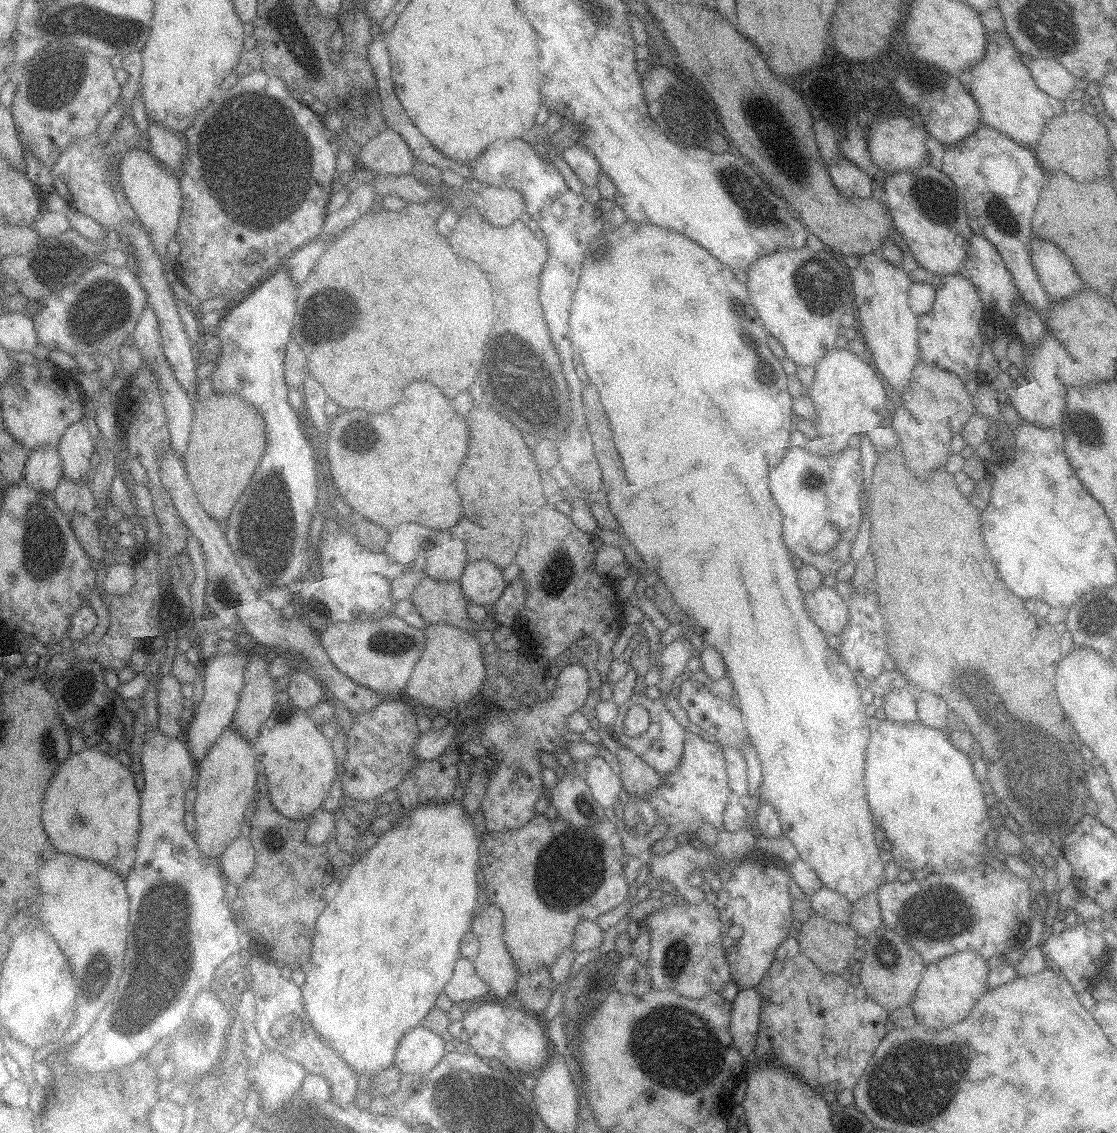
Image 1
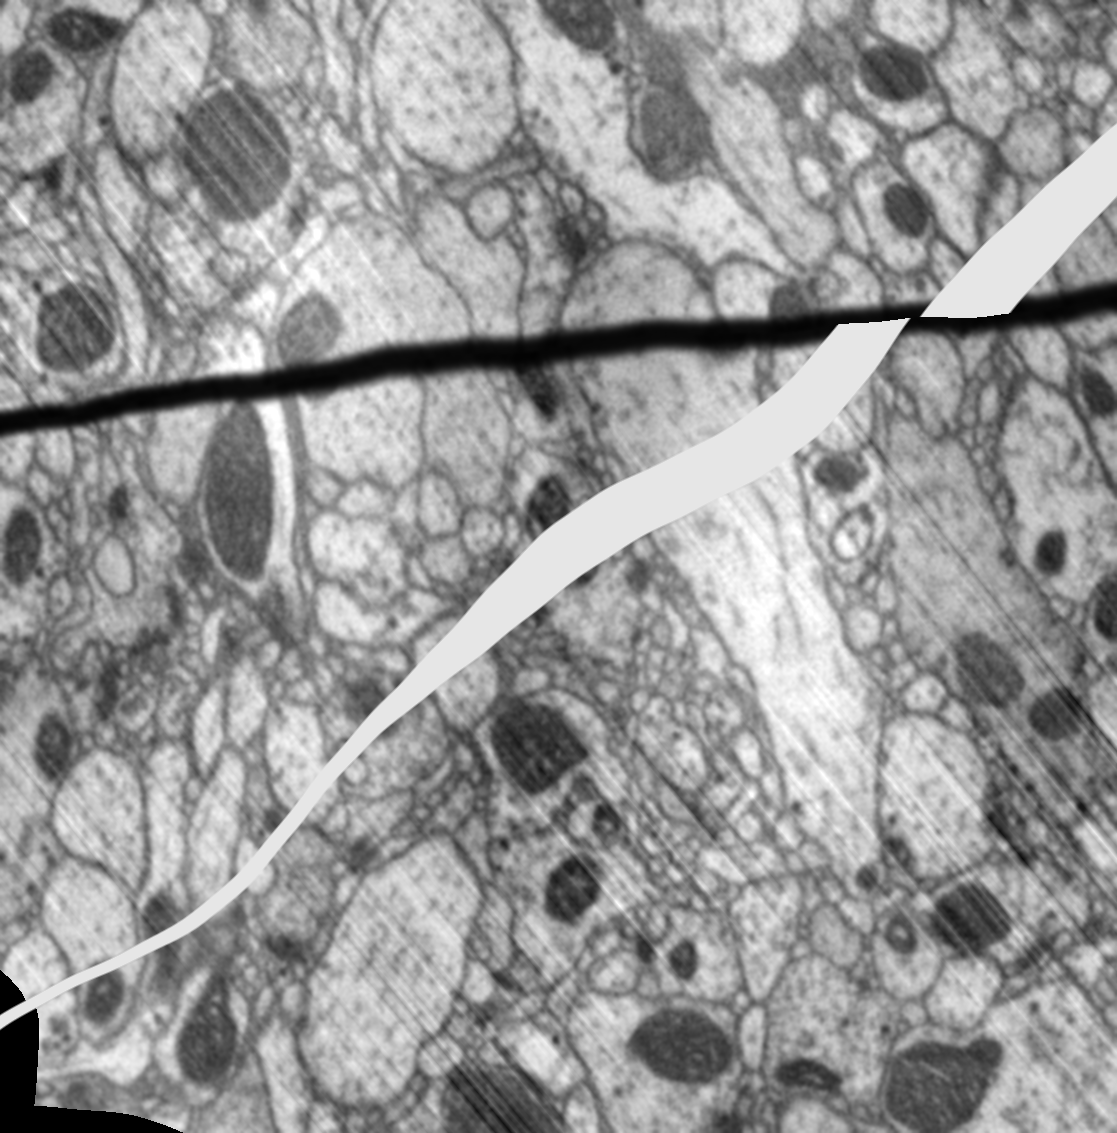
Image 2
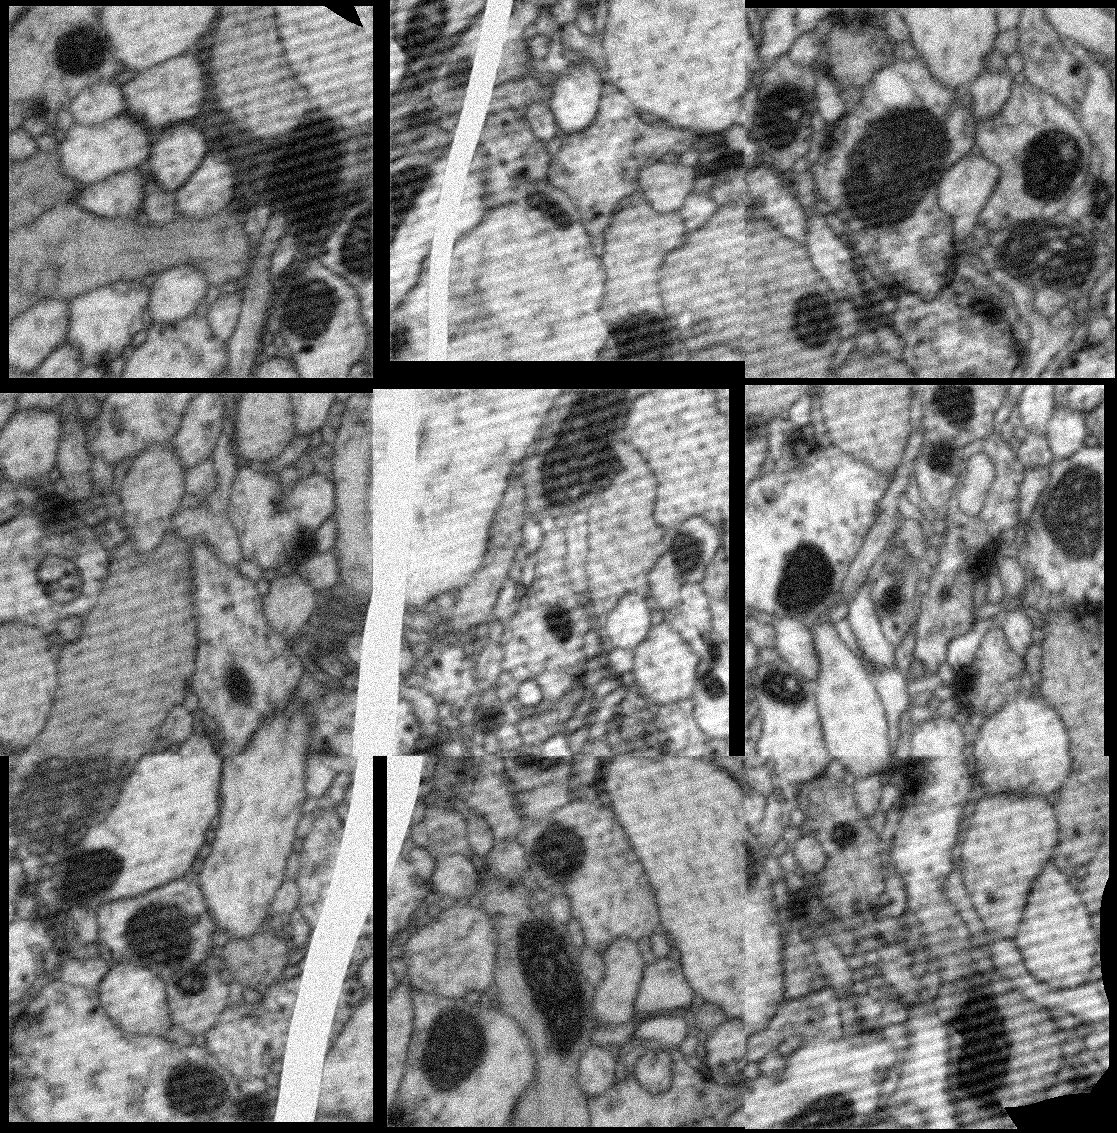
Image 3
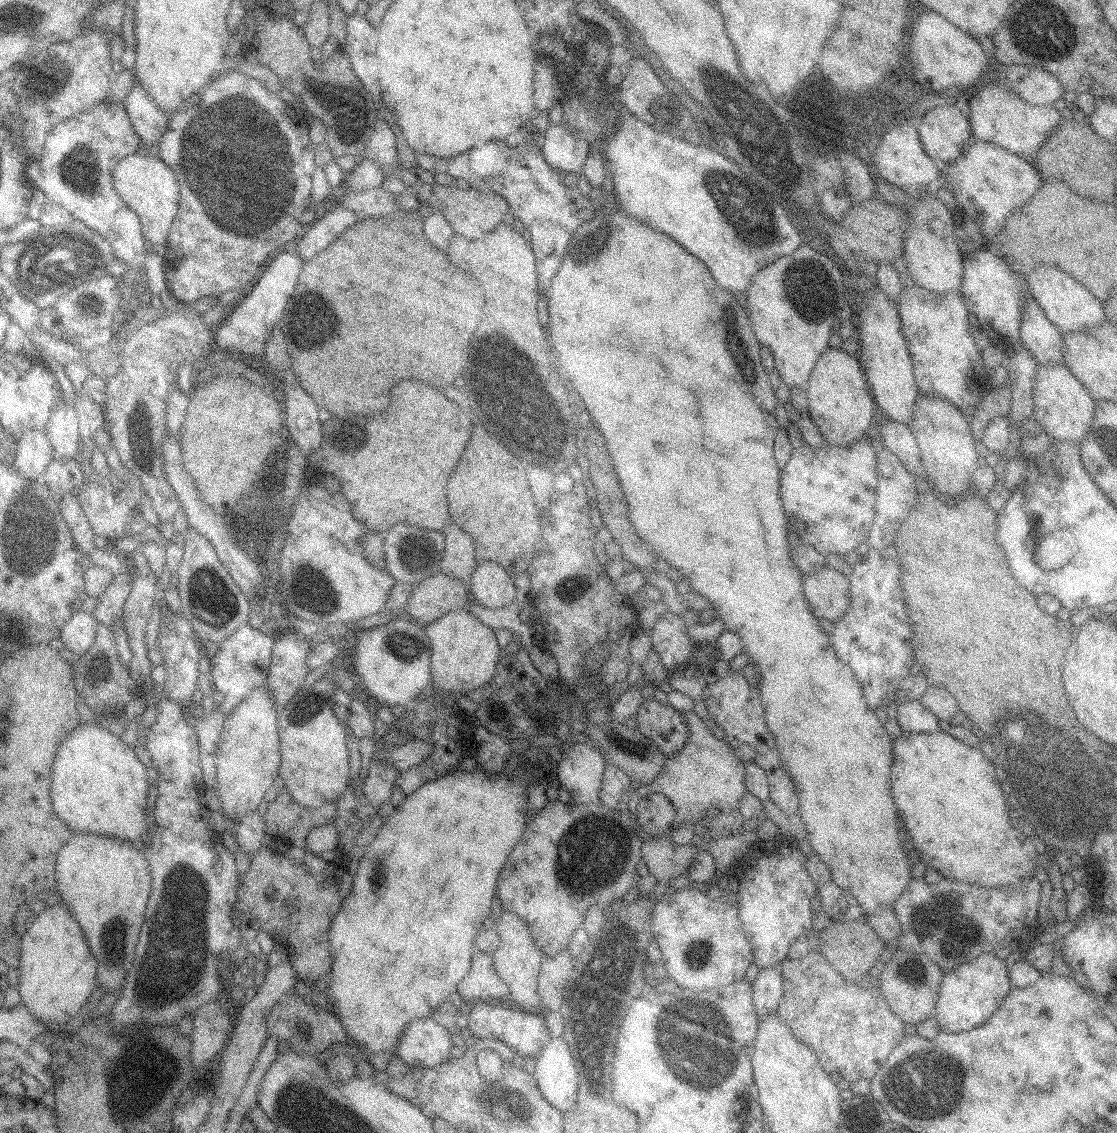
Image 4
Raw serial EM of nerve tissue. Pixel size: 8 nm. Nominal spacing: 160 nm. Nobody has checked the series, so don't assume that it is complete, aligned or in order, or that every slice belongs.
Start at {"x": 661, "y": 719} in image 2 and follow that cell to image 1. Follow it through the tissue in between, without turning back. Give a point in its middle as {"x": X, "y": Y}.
{"x": 662, "y": 746}

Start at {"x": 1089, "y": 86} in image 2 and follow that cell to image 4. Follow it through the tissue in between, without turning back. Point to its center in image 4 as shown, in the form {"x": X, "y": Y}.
{"x": 1107, "y": 115}

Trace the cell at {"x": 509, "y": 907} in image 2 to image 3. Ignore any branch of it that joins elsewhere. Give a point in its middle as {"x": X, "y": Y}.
{"x": 613, "y": 1000}

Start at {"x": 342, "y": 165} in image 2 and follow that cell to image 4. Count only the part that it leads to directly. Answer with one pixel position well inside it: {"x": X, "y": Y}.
{"x": 381, "y": 146}

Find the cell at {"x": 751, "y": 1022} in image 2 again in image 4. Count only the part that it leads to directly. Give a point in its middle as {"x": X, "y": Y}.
{"x": 768, "y": 989}

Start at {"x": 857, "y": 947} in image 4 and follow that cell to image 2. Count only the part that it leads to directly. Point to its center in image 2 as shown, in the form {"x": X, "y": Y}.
{"x": 830, "y": 936}

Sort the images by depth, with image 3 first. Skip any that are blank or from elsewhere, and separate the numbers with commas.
3, 4, 1, 2

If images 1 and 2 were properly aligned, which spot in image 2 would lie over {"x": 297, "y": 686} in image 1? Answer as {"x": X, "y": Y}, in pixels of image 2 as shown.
{"x": 302, "y": 663}

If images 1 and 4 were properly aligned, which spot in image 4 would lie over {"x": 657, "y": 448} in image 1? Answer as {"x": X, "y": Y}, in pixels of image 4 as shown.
{"x": 645, "y": 451}

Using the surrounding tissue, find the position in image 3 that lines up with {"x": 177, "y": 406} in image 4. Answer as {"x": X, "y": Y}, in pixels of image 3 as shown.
{"x": 924, "y": 402}

